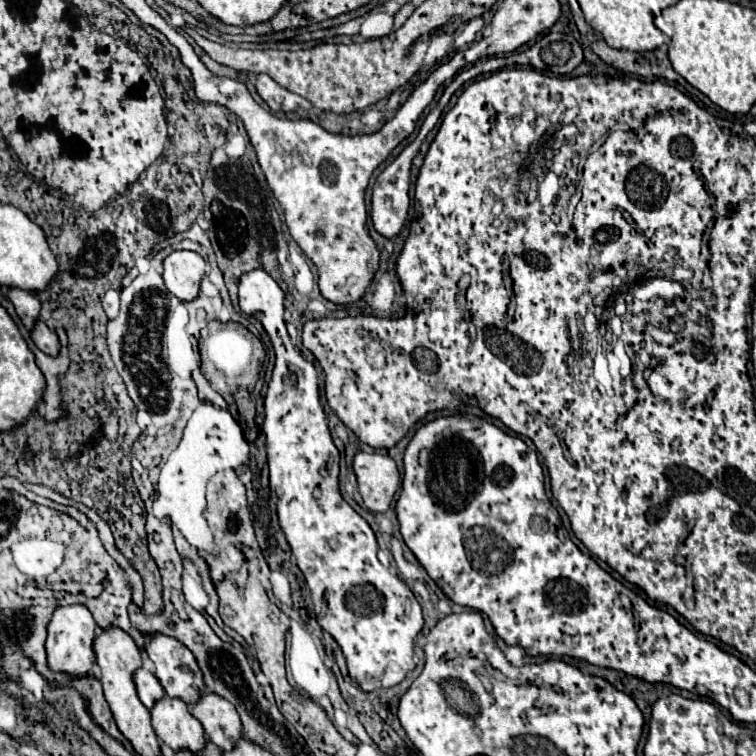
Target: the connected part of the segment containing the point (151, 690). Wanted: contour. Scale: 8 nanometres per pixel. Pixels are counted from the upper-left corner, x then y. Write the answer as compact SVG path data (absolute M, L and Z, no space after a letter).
M140 667L136 673L134 673L134 683L136 683L136 689L138 689L138 697L140 701L152 709L152 705L156 705L156 701L164 699L164 687L160 685L160 681L148 673L144 667Z

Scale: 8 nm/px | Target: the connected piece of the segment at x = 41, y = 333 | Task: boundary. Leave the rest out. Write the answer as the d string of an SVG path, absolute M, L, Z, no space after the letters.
M44 321L36 323L36 329L32 331L32 339L34 339L36 347L40 351L44 351L46 355L50 355L50 357L56 357L60 353L60 339L58 339L58 335L54 331L50 331L46 327Z

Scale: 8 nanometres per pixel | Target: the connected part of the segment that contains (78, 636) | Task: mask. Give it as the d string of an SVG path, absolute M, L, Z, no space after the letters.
M84 605L58 607L48 625L48 639L46 639L48 667L52 671L66 673L72 679L92 677L94 669L96 669L96 653L94 653L96 629L98 629L98 625L96 625L92 613Z

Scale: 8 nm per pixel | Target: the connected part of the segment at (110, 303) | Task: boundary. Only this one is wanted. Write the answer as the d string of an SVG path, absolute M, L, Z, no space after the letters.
M116 289L106 291L106 295L104 295L104 299L102 299L102 305L104 305L104 311L106 311L108 319L116 317L118 307L120 307L120 293L118 293Z

